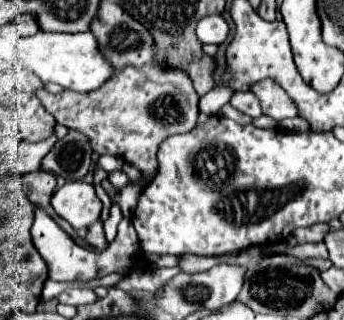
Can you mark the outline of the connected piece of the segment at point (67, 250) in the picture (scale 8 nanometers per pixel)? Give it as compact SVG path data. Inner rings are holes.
M35 207L35 221L31 227L31 235L33 235L35 249L47 263L49 279L53 279L53 281L79 281L79 279L89 281L89 279L105 277L109 273L125 273L133 265L139 265L139 261L141 261L141 249L137 245L135 229L133 229L131 221L125 217L119 223L117 237L109 243L109 247L105 251L89 251L85 247L79 247L41 207Z

